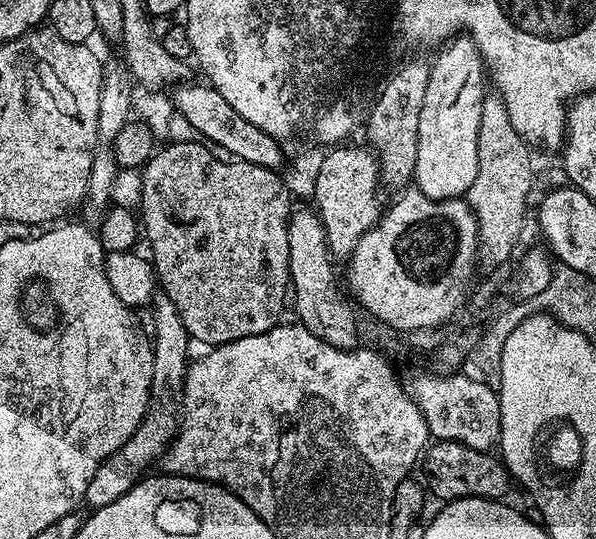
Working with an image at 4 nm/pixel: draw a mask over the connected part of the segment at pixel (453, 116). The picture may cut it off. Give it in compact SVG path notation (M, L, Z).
M467 34L457 35L439 49L431 61L426 99L418 122L418 158L415 187L431 200L454 200L470 190L478 178L478 126L482 126L482 102L486 95L486 70L476 43Z

